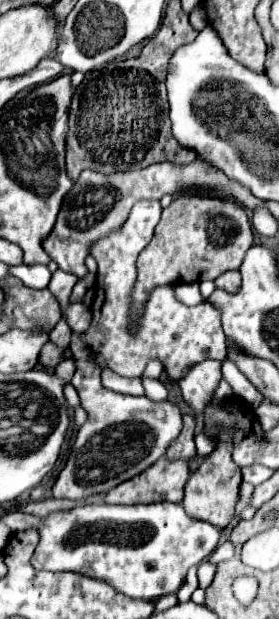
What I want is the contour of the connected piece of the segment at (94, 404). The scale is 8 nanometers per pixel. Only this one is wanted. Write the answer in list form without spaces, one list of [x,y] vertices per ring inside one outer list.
[[[75,361],[77,371],[71,385],[77,389],[81,407],[89,413],[89,419],[79,429],[71,457],[53,485],[53,497],[57,499],[85,499],[135,477],[155,463],[155,459],[165,455],[167,447],[179,437],[183,427],[181,411],[173,401],[151,401],[149,397],[129,397],[109,391],[101,385],[101,369],[89,361]]]

